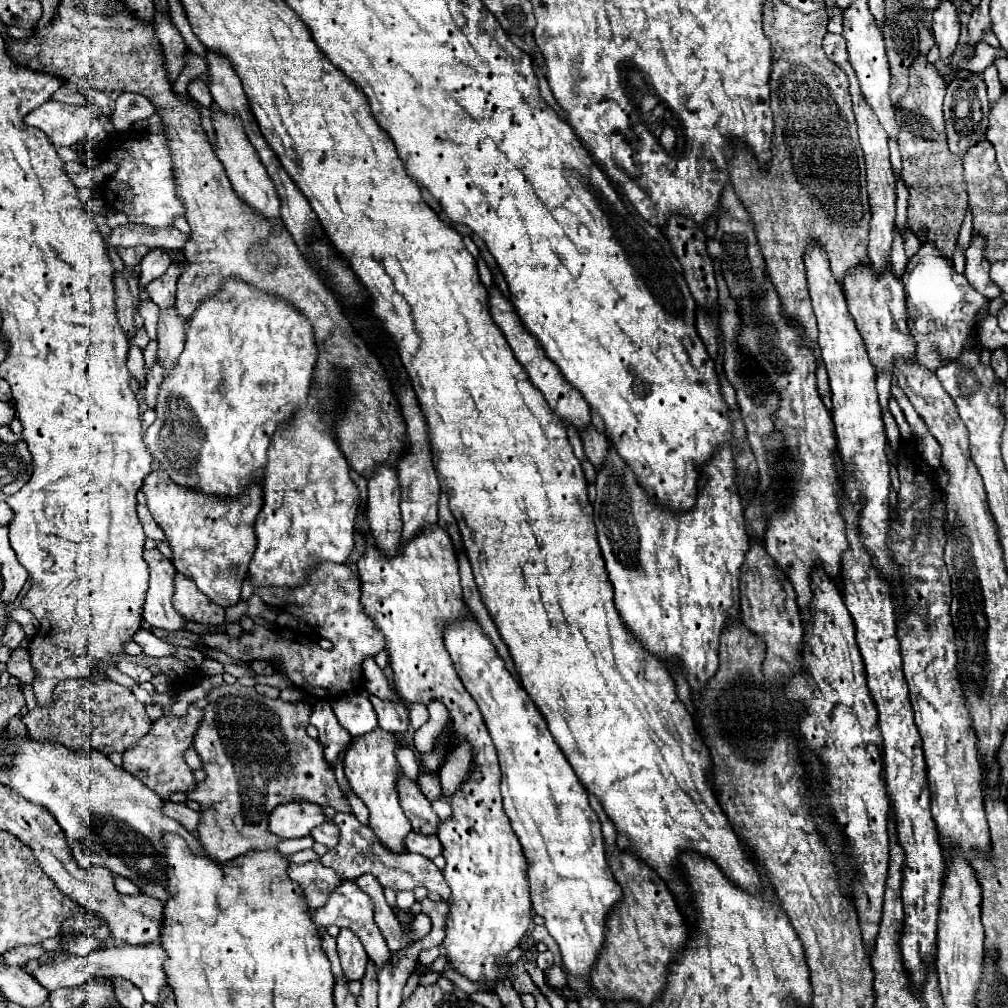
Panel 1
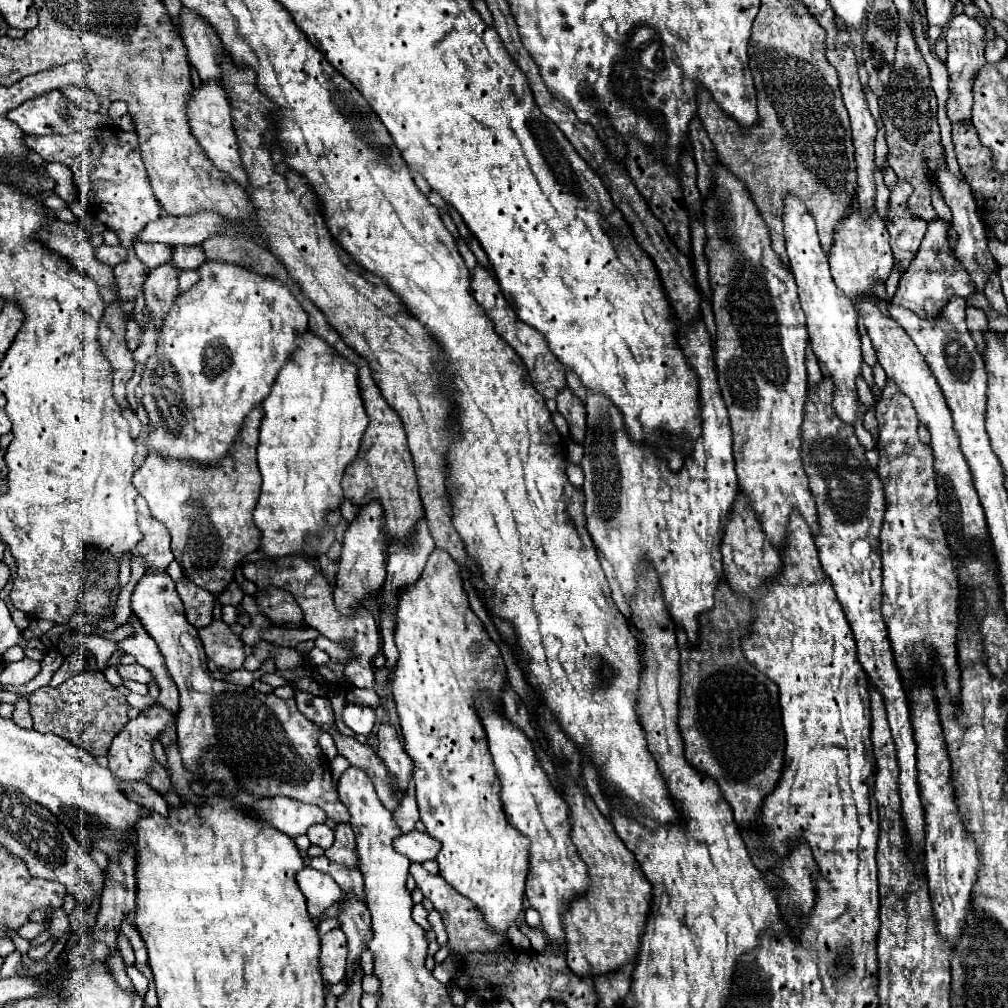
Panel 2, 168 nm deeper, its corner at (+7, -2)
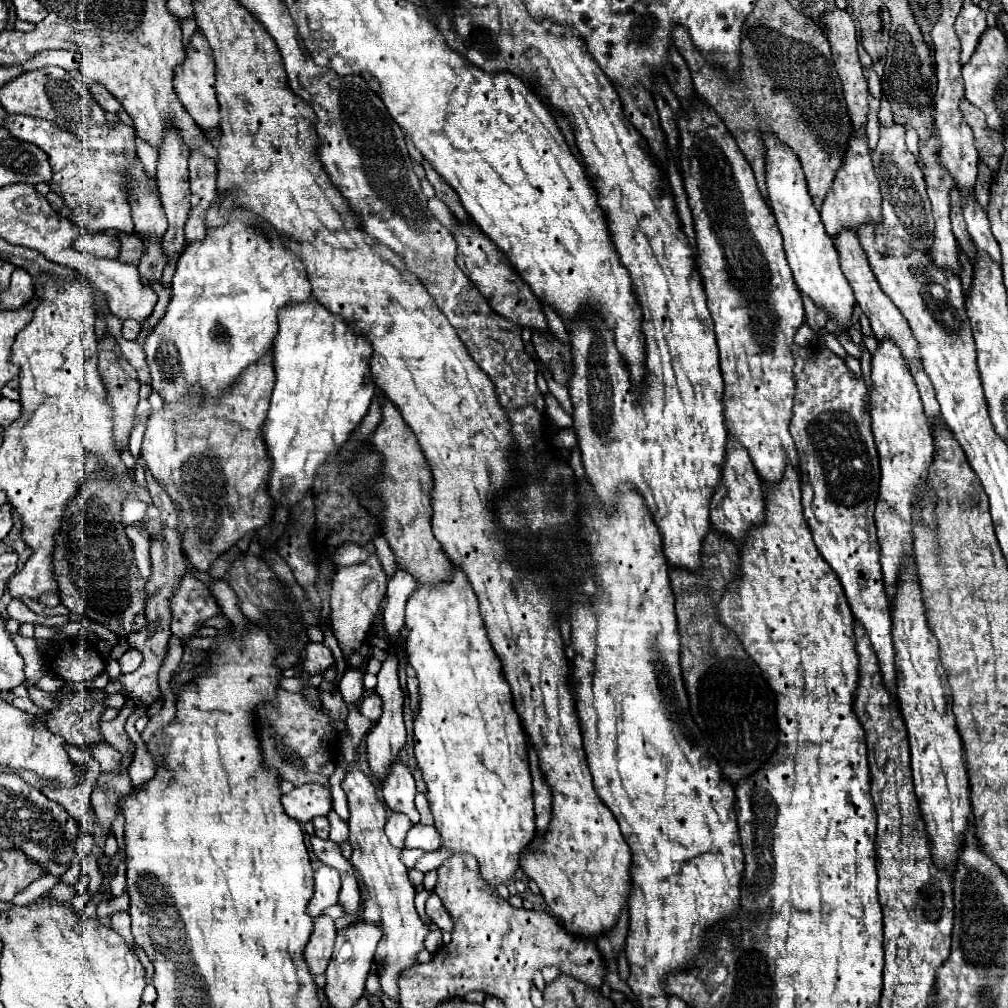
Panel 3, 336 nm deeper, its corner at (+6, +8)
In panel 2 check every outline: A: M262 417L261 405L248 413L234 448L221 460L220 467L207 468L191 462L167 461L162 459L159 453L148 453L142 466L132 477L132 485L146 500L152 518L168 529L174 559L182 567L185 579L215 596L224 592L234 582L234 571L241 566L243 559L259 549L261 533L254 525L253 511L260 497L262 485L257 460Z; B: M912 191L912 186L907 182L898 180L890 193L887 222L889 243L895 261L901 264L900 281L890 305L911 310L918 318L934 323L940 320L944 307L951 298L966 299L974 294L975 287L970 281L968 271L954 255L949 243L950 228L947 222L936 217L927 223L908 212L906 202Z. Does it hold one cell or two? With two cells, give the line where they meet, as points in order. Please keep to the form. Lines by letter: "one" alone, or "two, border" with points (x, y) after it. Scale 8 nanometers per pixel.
A: one
B: two, border (928, 223), (916, 253), (907, 267), (901, 271)

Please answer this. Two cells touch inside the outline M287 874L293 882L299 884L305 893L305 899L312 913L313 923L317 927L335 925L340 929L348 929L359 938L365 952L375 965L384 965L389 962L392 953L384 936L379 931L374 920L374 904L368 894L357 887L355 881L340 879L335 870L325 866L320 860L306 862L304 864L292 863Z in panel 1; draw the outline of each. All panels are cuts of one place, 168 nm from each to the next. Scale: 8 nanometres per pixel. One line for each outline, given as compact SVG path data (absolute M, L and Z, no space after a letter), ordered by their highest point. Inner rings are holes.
M320 860L304 864L292 863L287 874L303 889L311 912L327 904L335 888L344 882L335 870L328 868Z
M346 880L341 882L341 885L332 892L327 904L311 913L313 923L317 927L325 927L327 929L329 926L335 925L340 929L351 930L359 938L363 948L365 948L365 952L367 952L368 957L375 965L384 965L389 962L392 953L385 942L384 936L379 931L377 923L375 923L373 900L362 889L357 887L355 881Z

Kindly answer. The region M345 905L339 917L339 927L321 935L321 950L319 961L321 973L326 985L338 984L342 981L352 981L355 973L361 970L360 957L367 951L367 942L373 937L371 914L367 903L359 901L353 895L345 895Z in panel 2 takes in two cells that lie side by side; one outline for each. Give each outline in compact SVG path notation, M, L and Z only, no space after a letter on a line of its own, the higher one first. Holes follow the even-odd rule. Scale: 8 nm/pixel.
M345 895L345 905L339 917L339 927L347 938L347 974L345 979L352 981L355 973L361 970L360 957L367 951L367 942L373 937L371 914L367 903L353 895Z
M341 927L321 935L319 961L321 973L326 985L346 981L347 974L347 938Z

